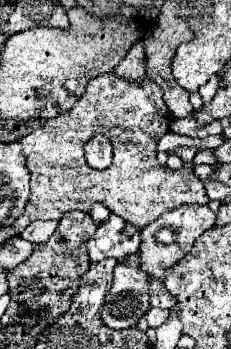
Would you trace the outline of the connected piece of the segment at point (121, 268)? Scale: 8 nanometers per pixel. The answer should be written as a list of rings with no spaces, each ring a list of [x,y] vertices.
[[[119,263],[115,267],[113,273],[113,287],[105,297],[105,305],[101,311],[101,321],[109,327],[109,329],[131,329],[137,325],[137,321],[145,315],[145,311],[149,309],[149,297],[147,297],[147,275],[139,273],[139,269],[135,269],[135,265],[123,265]]]

